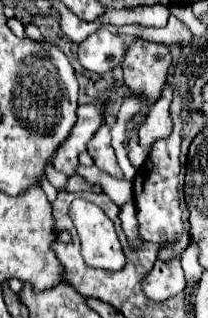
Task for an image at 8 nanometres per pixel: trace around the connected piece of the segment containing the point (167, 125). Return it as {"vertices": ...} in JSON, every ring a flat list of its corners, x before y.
{"vertices":[[165,85,161,95,151,107,139,129,139,144,143,150,149,150,155,138,165,138,171,132,170,104,173,90]]}

